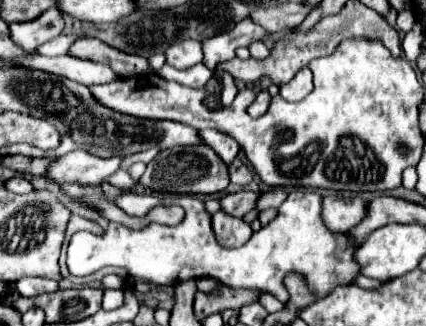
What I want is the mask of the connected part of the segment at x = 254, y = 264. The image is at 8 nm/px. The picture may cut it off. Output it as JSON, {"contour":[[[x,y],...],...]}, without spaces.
{"contour":[[[294,190],[290,192],[290,196],[284,200],[284,204],[278,208],[278,216],[268,224],[268,226],[262,226],[258,232],[252,234],[252,238],[242,246],[242,248],[222,248],[218,246],[214,234],[212,234],[212,228],[210,228],[210,214],[206,214],[204,210],[204,204],[192,194],[168,194],[163,198],[156,198],[155,195],[140,195],[134,194],[134,192],[124,192],[116,204],[128,212],[130,216],[146,216],[152,208],[156,206],[182,206],[186,216],[180,224],[176,226],[162,226],[158,222],[150,222],[146,228],[142,230],[130,230],[122,224],[114,224],[110,222],[110,226],[104,230],[102,236],[98,234],[92,234],[92,232],[76,232],[70,240],[70,258],[68,258],[68,270],[72,276],[88,276],[88,274],[94,274],[96,270],[104,268],[104,266],[116,266],[116,268],[126,268],[128,274],[132,278],[138,278],[138,280],[146,280],[146,282],[154,282],[158,286],[176,286],[178,282],[184,282],[188,278],[202,278],[202,276],[210,276],[210,278],[216,278],[220,280],[222,284],[230,286],[230,288],[258,288],[258,290],[264,290],[272,296],[276,296],[280,302],[288,302],[288,292],[282,284],[282,278],[284,274],[288,272],[300,272],[306,276],[308,280],[308,286],[320,296],[324,298],[328,292],[332,292],[332,288],[340,286],[340,284],[350,284],[354,276],[358,276],[358,268],[356,268],[356,262],[352,258],[354,254],[354,248],[356,244],[352,244],[348,240],[348,234],[336,234],[336,232],[330,232],[324,224],[322,224],[322,218],[320,218],[320,202],[322,202],[322,196],[314,190]]]}

